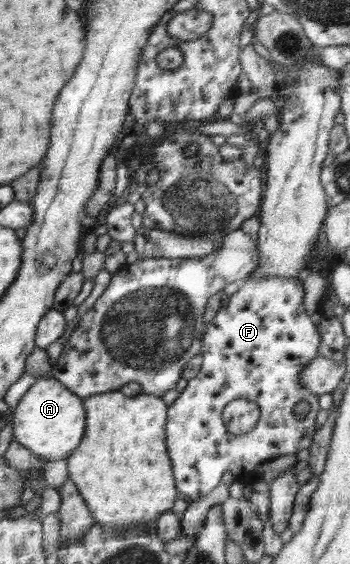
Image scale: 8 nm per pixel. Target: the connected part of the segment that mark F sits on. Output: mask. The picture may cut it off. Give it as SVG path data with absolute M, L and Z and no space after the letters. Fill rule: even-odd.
M268 277L261 279L248 278L243 281L239 290L231 295L227 307L222 307L214 315L212 322L207 325L206 333L202 337L201 357L203 357L203 365L201 365L198 375L187 382L187 386L181 391L179 397L171 403L171 421L166 421L166 444L171 445L170 460L175 461L174 480L178 481L179 493L183 493L186 500L199 499L201 495L207 495L213 487L217 487L219 479L221 479L225 473L229 474L230 480L243 481L243 479L245 479L243 473L253 473L255 469L258 469L261 463L269 462L281 456L297 454L303 449L308 449L313 443L313 436L317 430L315 428L315 418L317 412L320 410L318 402L319 396L309 391L300 381L300 377L302 376L303 369L306 368L311 360L314 360L318 356L318 350L321 348L322 336L318 332L318 323L316 319L311 318L305 312L305 308L303 307L303 295L305 295L303 281L284 277ZM239 398L245 398L256 403L260 409L260 418L251 431L235 435L227 431L221 414L228 403ZM299 401L307 401L311 407L309 414L307 414L303 420L299 420L293 413L293 407L295 407Z

